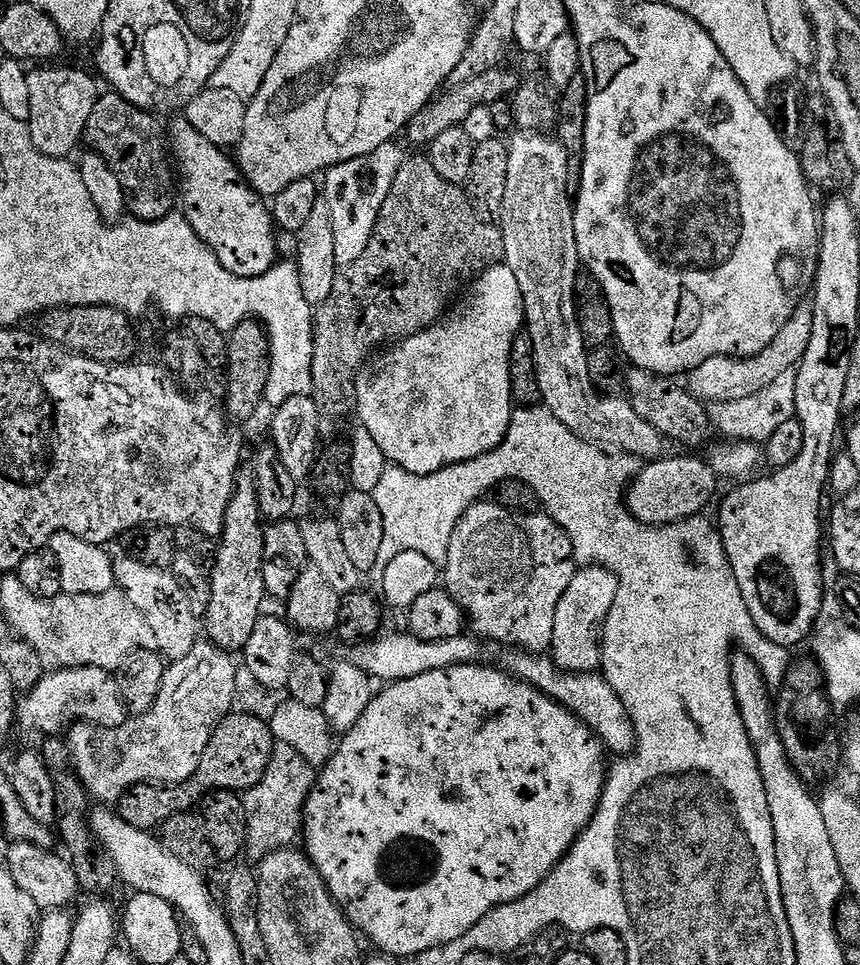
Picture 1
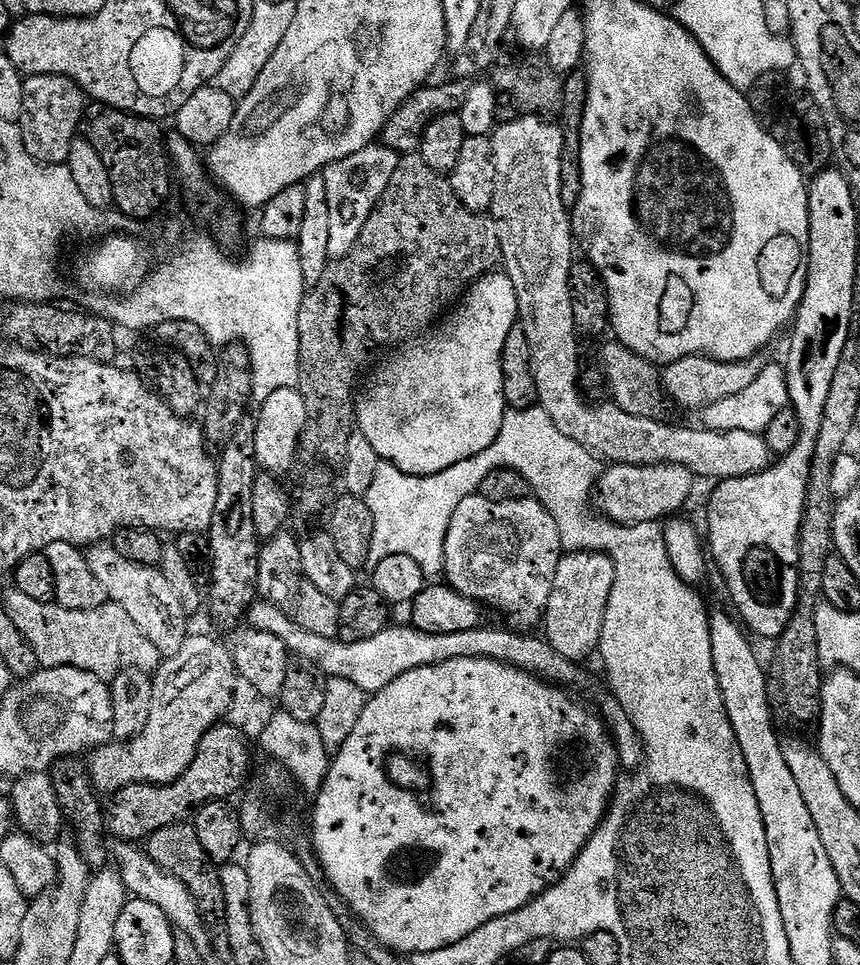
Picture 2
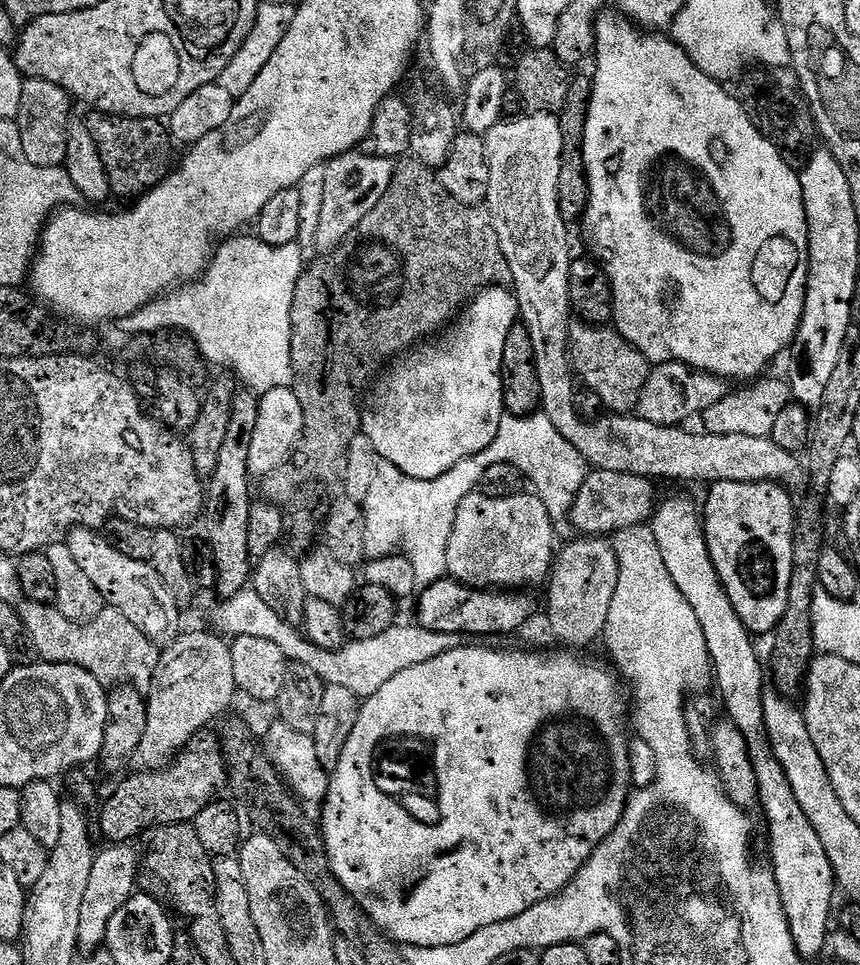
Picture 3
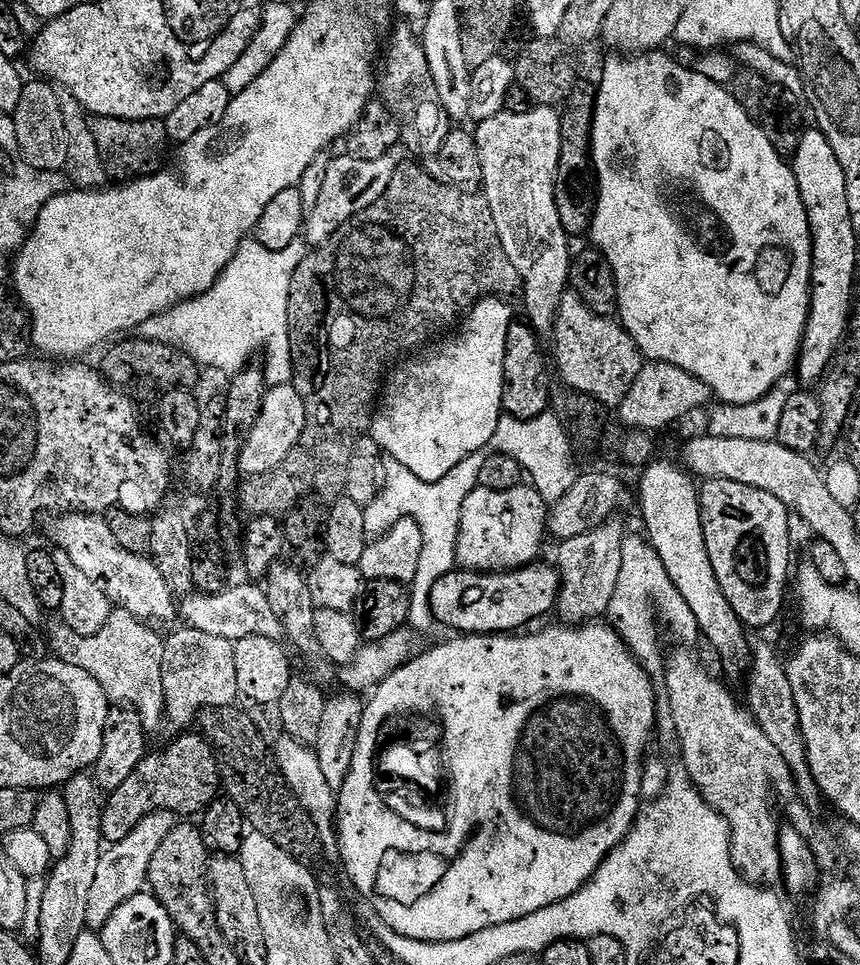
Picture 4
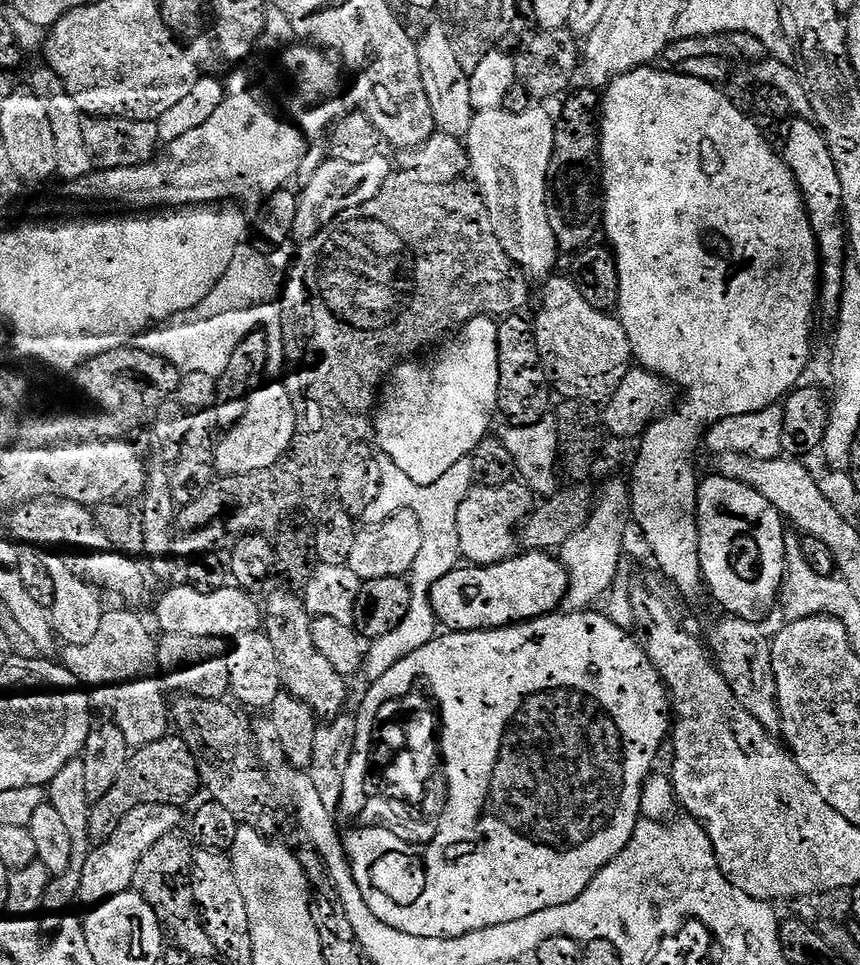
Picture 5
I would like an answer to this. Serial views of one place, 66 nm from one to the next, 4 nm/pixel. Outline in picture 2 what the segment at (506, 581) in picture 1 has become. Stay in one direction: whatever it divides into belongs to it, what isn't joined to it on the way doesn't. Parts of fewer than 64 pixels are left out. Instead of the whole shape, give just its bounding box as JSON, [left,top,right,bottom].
[443,494,562,630]

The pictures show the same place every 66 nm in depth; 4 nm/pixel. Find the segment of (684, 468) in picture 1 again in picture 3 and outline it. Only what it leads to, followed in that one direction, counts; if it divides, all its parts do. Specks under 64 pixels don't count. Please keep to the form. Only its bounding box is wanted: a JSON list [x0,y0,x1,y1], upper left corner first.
[570,471,658,538]

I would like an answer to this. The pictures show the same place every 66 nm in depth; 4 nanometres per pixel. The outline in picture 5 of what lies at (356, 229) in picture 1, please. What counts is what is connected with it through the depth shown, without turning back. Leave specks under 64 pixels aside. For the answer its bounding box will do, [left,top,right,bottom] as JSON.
[292,152,392,243]

